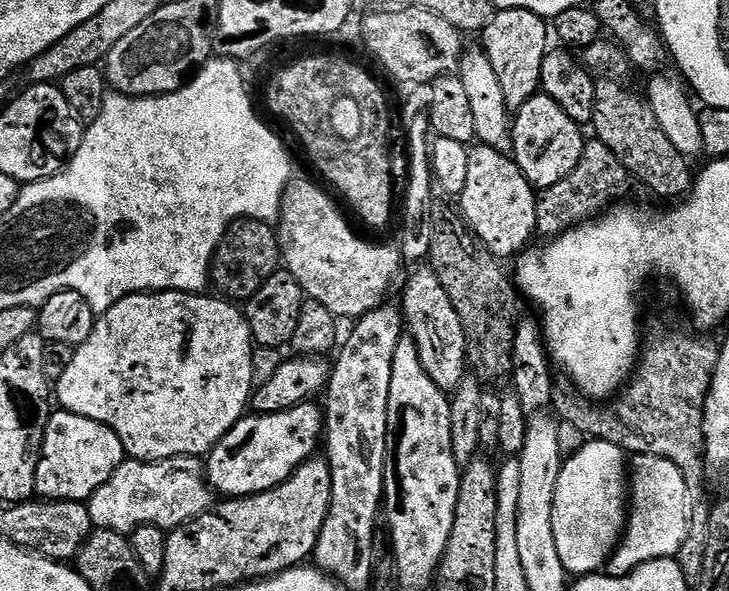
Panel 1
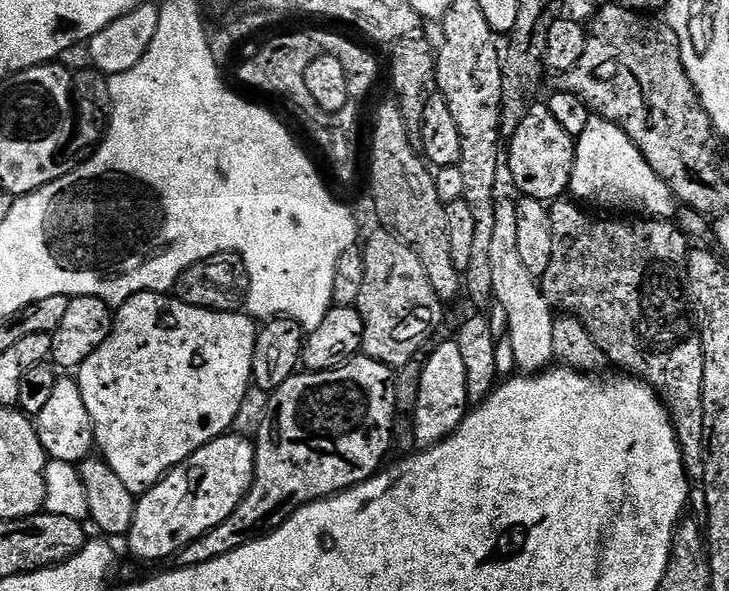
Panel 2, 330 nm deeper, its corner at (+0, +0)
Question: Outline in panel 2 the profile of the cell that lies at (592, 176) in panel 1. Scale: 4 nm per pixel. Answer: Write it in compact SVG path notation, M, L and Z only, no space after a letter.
M561 198L551 201L550 215L552 218L552 241L554 242L554 254L550 254L550 266L546 266L546 274L542 277L544 297L549 304L557 309L563 310L567 315L576 316L582 326L598 342L602 350L604 360L607 363L617 364L621 373L627 374L645 384L660 397L660 400L668 409L668 415L672 417L672 425L676 427L676 441L680 443L680 453L684 456L684 471L689 477L696 478L704 470L704 442L706 433L704 431L704 351L695 319L688 317L690 312L690 300L686 295L686 277L688 275L688 254L690 241L675 223L664 218L628 218L632 220L595 220L587 216L575 199Z

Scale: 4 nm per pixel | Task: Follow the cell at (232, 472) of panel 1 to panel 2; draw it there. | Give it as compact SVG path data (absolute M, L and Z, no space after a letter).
M225 434L202 446L190 458L173 468L163 480L139 497L134 510L134 522L126 537L128 548L140 560L168 560L175 557L190 542L205 536L211 528L217 528L240 505L250 490L256 465L256 446L251 439Z

